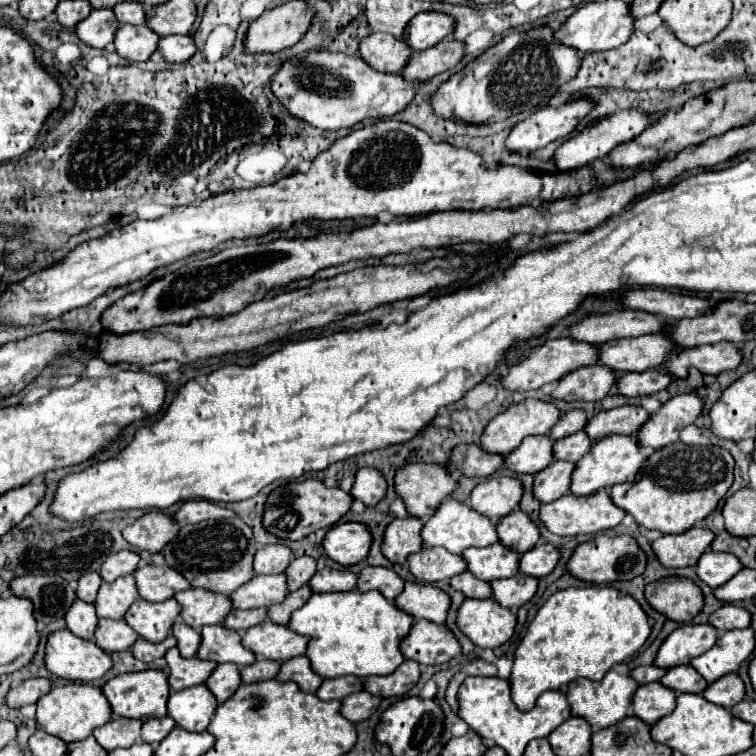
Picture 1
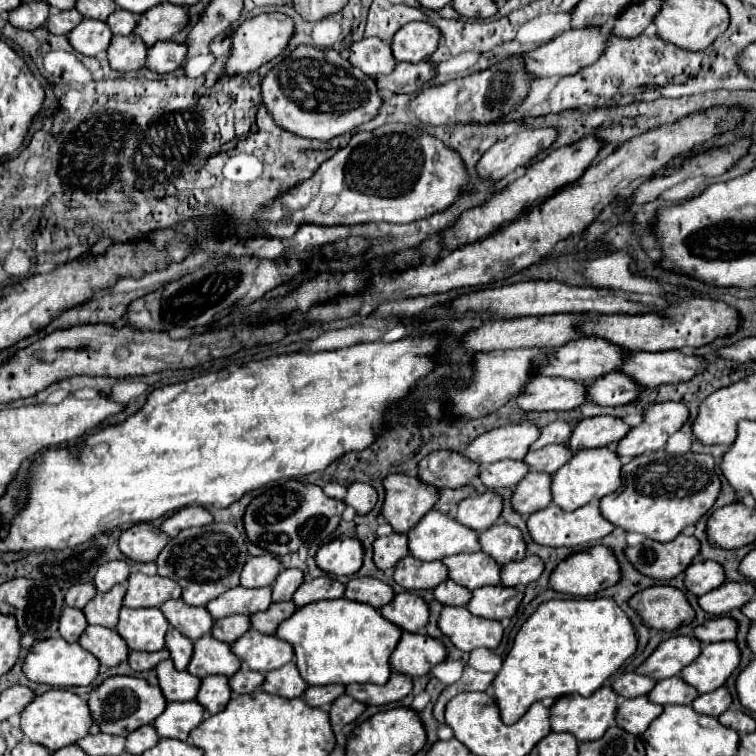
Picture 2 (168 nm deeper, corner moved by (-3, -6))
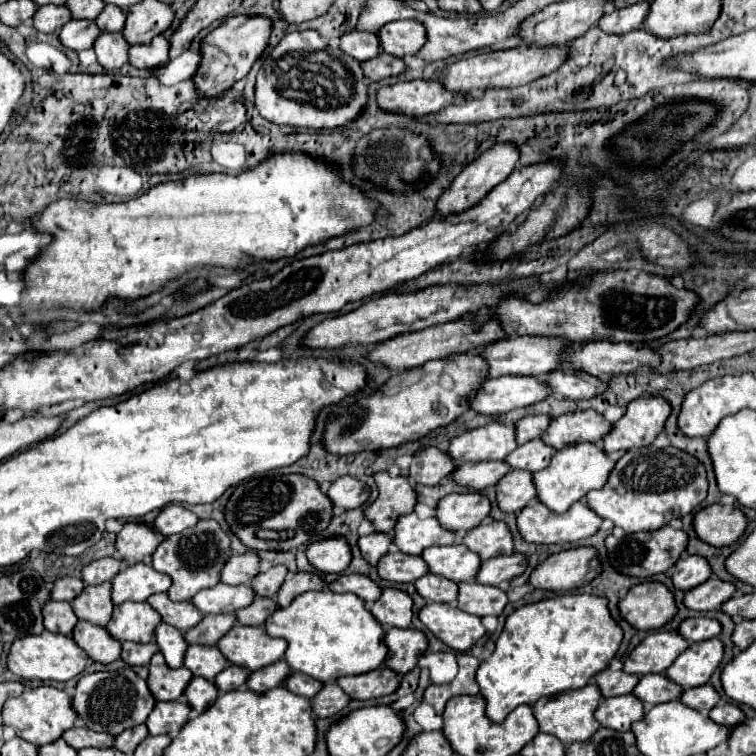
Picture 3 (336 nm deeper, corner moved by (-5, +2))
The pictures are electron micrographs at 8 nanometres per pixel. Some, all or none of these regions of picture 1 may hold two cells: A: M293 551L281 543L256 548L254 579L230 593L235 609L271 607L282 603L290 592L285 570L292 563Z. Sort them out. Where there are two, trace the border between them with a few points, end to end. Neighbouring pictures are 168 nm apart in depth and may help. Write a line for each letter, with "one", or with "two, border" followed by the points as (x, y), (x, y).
A: two, border (284, 573), (270, 574), (256, 574)

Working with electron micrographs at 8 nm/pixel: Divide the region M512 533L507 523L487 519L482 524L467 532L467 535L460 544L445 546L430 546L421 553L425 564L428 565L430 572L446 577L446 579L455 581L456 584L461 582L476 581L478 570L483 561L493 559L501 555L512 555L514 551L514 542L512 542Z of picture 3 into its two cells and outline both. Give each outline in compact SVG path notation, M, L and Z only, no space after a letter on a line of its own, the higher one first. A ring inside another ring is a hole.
M487 519L482 524L467 532L463 545L478 553L483 561L501 555L512 555L514 542L507 523Z
M463 543L430 546L424 549L421 556L430 572L455 581L456 584L476 581L476 575L483 563L480 555L471 551Z

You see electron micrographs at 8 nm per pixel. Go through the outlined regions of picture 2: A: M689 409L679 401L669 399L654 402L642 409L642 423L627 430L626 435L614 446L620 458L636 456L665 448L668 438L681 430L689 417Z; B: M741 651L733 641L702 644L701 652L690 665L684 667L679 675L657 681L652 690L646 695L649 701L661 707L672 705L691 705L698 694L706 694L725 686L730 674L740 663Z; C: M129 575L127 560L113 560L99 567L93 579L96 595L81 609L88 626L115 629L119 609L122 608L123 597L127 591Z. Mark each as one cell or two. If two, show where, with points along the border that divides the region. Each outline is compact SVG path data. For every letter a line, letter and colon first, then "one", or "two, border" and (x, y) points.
A: one
B: two, border (678, 675), (688, 684), (697, 694)
C: two, border (126, 582), (116, 583), (108, 590), (97, 592)

